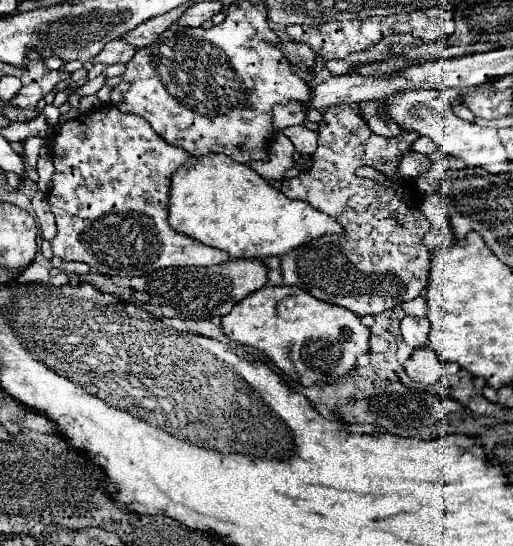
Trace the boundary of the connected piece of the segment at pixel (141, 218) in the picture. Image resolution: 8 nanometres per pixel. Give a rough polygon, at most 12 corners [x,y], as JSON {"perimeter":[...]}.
{"perimeter":[[114,105],[52,137],[52,251],[140,277],[230,257],[168,227],[190,159]]}

